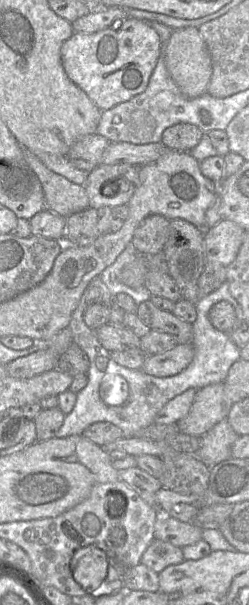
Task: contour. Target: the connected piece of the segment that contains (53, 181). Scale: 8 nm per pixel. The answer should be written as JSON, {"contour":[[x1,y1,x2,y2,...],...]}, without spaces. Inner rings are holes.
{"contour":[[22,149,24,164,41,183,47,210,67,218,89,207,85,186,72,183,52,172,36,156]]}

